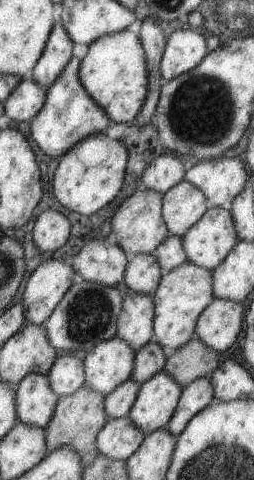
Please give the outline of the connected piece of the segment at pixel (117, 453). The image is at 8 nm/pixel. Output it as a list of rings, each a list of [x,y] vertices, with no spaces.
[[[129,415],[116,419],[107,419],[96,436],[99,454],[114,461],[128,459],[141,444],[144,432],[137,428]]]

